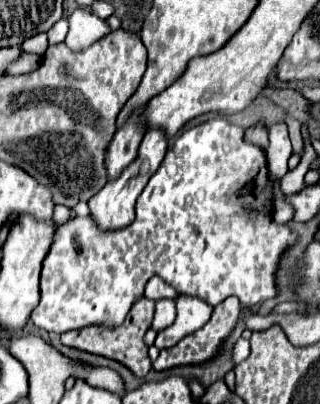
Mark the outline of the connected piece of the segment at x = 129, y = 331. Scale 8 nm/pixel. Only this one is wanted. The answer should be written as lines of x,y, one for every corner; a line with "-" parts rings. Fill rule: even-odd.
142,298
142,300
138,300
138,304
134,304
134,308
126,316
122,328
114,328
114,332
106,332
106,328
82,328
82,330
74,330
74,332
66,332
66,334
62,334
62,344
116,360
116,362
124,364
136,378
144,378
150,372
150,364
152,364
148,358
148,346
144,344
144,334
150,328
152,320
154,320
154,302

